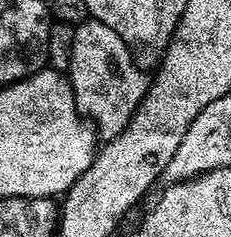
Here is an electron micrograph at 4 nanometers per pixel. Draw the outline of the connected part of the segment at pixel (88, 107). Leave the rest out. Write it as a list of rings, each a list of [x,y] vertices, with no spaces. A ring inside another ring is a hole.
[[[91,18],[74,29],[68,73],[70,87],[74,90],[78,115],[89,121],[94,132],[106,142],[130,126],[134,111],[146,97],[148,76],[138,69],[130,52],[133,52],[131,45],[112,26],[104,26],[104,22]]]

